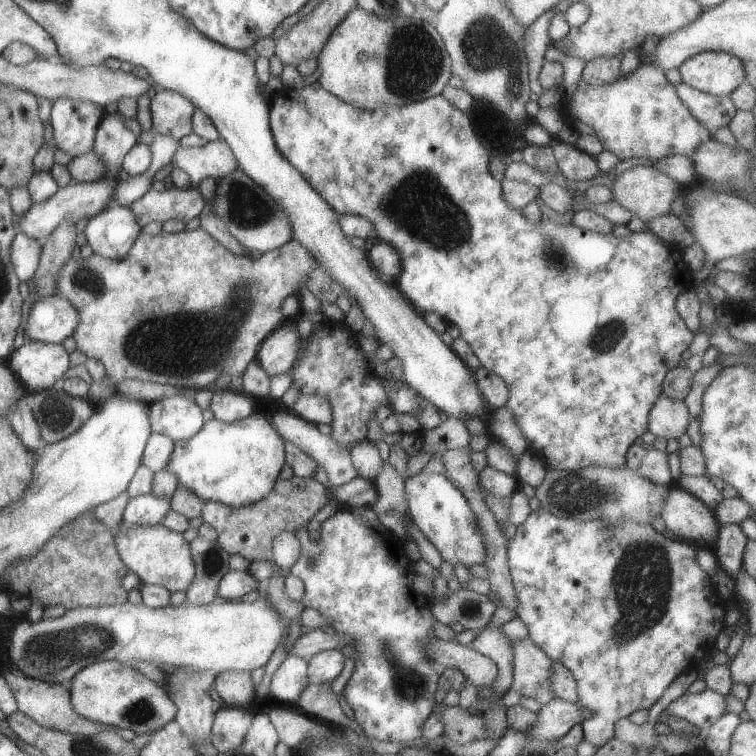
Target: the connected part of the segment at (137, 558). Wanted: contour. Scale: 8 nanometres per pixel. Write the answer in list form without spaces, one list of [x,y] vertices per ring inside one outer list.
[[[120,523],[113,531],[122,562],[140,577],[144,585],[160,585],[171,593],[190,588],[195,577],[195,564],[190,543],[184,539],[182,533],[170,530],[162,524],[126,526]]]

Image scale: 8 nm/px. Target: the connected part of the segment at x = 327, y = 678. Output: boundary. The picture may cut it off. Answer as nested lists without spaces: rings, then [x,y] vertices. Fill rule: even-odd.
[[[324,650],[308,661],[308,680],[312,684],[332,684],[344,670],[346,656],[340,650]]]

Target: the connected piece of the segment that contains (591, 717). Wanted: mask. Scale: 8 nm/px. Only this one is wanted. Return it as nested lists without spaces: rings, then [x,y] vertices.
[[[548,510],[532,511],[526,522],[517,526],[514,538],[508,541],[507,559],[512,577],[516,598],[518,598],[517,616],[528,626],[529,637],[538,648],[541,648],[554,662],[562,662],[573,674],[577,686],[579,705],[586,708],[588,717],[582,722],[583,740],[600,748],[615,736],[618,720],[628,718],[630,714],[642,708],[650,709],[664,694],[664,691],[677,676],[682,673],[699,671],[705,656],[716,650],[716,638],[726,628],[725,618],[728,610],[722,609],[722,598],[712,586],[712,579],[702,570],[696,554],[698,548],[692,543],[666,536],[652,525],[635,522],[612,523],[608,519],[579,521],[574,518],[560,518]]]

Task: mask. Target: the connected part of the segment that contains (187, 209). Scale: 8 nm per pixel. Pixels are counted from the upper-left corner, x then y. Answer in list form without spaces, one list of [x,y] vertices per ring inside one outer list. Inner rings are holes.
[[[174,187],[162,192],[150,189],[128,208],[134,212],[136,222],[143,227],[152,221],[164,223],[167,220],[180,220],[186,223],[198,218],[207,203],[208,199],[197,187],[182,190]]]

